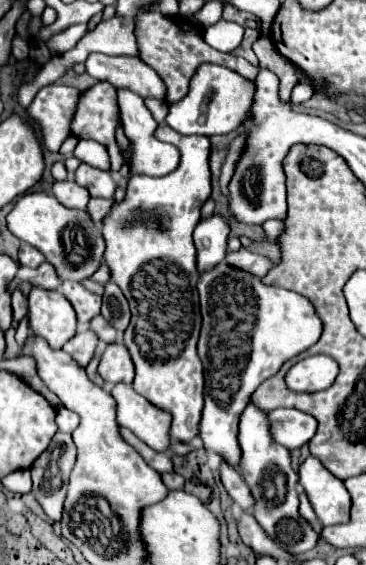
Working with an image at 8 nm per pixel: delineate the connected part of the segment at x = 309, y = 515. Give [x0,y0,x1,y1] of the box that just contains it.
[300,493,320,533]

